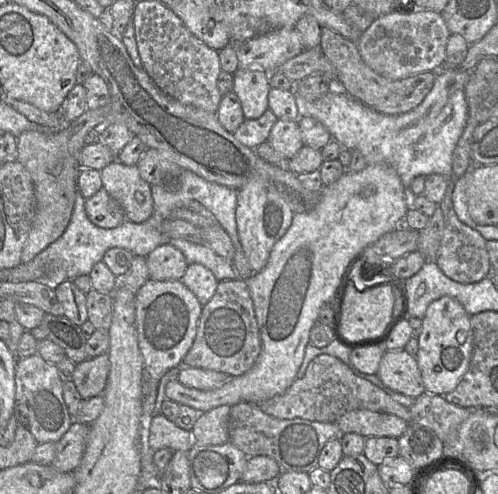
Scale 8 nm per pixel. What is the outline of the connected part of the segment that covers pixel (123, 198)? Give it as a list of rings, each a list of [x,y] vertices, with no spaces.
[[[117,160],[100,170],[104,189],[122,208],[127,220],[141,223],[149,219],[153,213],[151,185],[140,175],[136,165],[127,166]]]

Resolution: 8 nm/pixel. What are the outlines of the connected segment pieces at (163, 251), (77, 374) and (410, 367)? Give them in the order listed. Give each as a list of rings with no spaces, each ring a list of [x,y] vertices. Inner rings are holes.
[[[168,243],[156,247],[145,258],[152,280],[181,280],[188,267],[182,252]]]
[[[107,353],[75,364],[72,381],[83,400],[104,392],[109,370],[110,360]]]
[[[405,349],[386,350],[376,375],[388,388],[406,396],[416,398],[426,392],[416,356]]]

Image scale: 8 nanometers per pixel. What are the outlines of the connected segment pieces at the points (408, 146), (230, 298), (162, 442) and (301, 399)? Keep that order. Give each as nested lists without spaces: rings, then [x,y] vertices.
[[[456,68],[437,75],[432,89],[424,100],[410,112],[400,115],[377,112],[341,89],[333,89],[315,101],[307,101],[299,94],[295,94],[295,98],[300,117],[312,117],[321,122],[330,132],[332,139],[336,140],[342,148],[359,150],[368,165],[386,164],[394,168],[409,193],[410,184],[416,176],[442,174],[448,178],[452,177],[453,152],[468,118],[465,85],[470,72]]]
[[[222,280],[210,301],[203,306],[192,347],[182,364],[225,373],[229,377],[247,372],[261,351],[261,339],[253,301],[244,280]]]
[[[158,413],[151,419],[148,443],[156,452],[162,448],[188,451],[194,442],[191,431],[179,428],[163,414]]]
[[[321,354],[308,365],[302,378],[296,378],[282,394],[256,403],[261,411],[278,418],[301,418],[322,423],[336,423],[345,413],[367,409],[375,412],[393,414],[406,422],[413,422],[408,407],[393,400],[382,389],[371,382],[356,376],[340,359]]]

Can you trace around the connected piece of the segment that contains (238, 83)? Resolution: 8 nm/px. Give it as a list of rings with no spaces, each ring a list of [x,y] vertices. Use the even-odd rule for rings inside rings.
[[[260,68],[238,69],[233,92],[238,96],[245,119],[257,119],[268,108],[270,74]]]

